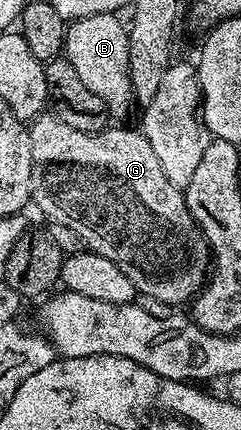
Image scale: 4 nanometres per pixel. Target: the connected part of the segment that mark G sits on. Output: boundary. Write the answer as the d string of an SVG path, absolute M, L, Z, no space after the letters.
M42 115L36 118L28 126L29 141L33 144L31 147L33 166L31 167L31 187L29 188L32 204L34 206L37 204L37 209L46 217L46 222L71 227L71 231L75 231L75 235L79 235L81 242L88 246L92 252L111 259L111 263L115 263L115 267L119 267L119 271L123 271L123 275L127 275L127 279L131 279L131 283L136 287L142 298L150 297L162 306L181 307L177 305L183 304L184 301L185 304L192 302L193 298L201 292L207 280L207 274L211 269L209 243L187 207L184 192L177 189L175 183L171 183L171 179L167 179L167 175L163 175L163 166L159 164L159 159L155 155L151 143L146 139L144 132L138 131L136 128L134 128L135 130L113 128L106 127L99 133L84 133L83 131L75 131L75 127L67 127L67 123L63 123L59 118L52 115Z

